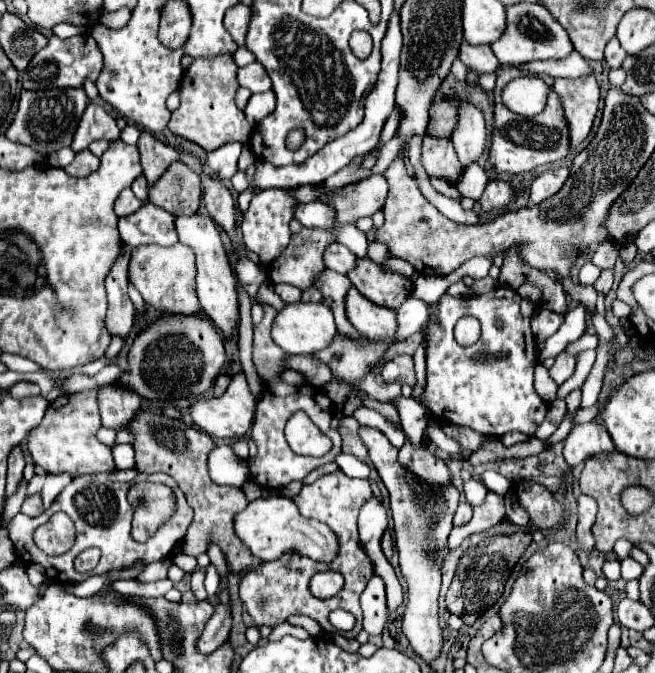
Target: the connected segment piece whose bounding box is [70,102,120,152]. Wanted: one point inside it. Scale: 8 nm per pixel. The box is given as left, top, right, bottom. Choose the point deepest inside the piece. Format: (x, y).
(96, 124)

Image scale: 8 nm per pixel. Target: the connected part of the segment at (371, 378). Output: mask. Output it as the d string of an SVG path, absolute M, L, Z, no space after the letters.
M370 372L360 384L356 384L356 388L364 390L368 396L372 396L374 400L380 400L380 402L392 402L400 396L400 384L386 384L382 380L380 374L374 374Z

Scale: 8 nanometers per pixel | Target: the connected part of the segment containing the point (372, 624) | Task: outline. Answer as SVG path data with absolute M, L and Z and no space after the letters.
M378 576L368 582L362 594L363 629L369 635L381 635L386 627L388 608L385 585Z

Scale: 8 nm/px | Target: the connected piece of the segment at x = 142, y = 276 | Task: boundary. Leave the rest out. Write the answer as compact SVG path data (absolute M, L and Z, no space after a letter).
M180 242L168 248L158 244L146 244L134 248L128 266L128 278L134 284L134 288L142 294L144 302L160 312L194 314L200 310L194 282L194 252L192 248Z

